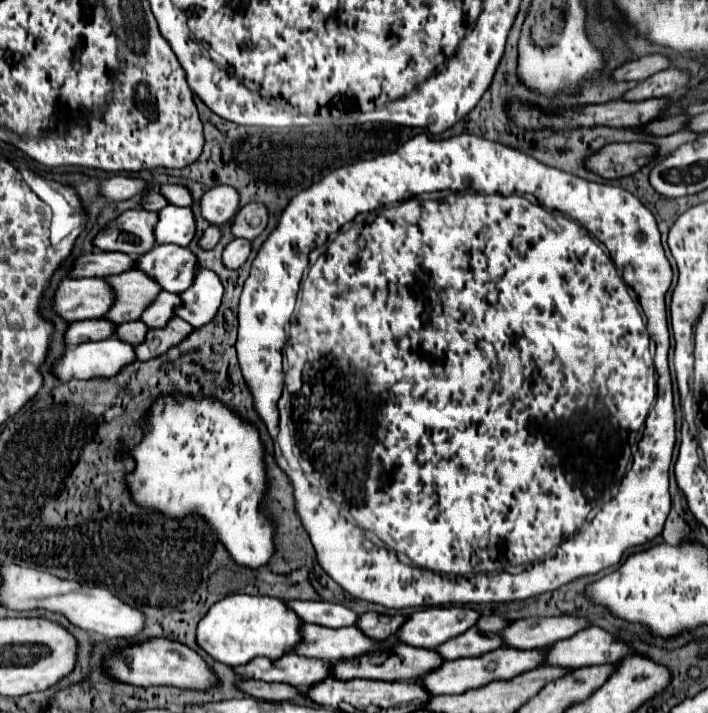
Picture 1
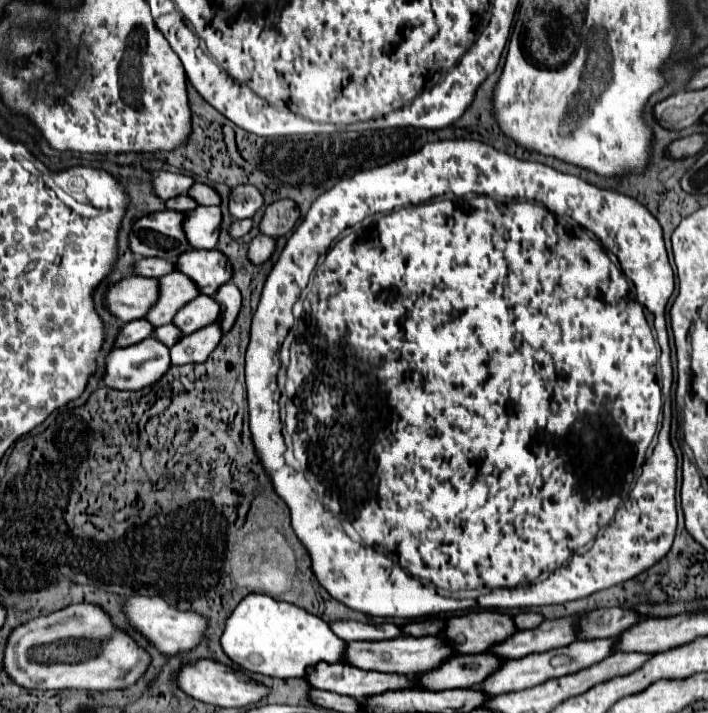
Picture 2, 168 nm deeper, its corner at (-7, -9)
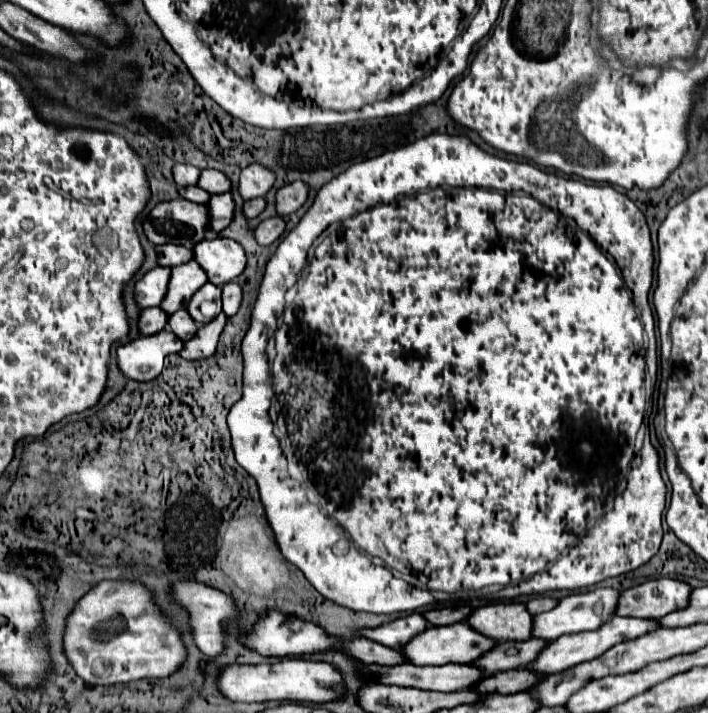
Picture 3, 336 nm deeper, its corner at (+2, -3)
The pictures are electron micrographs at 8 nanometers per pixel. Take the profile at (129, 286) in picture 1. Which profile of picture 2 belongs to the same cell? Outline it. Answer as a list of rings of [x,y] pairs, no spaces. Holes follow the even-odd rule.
[[[174,271],[174,273],[162,277],[160,283],[162,283],[162,299],[158,299],[158,303],[154,305],[154,311],[150,311],[150,315],[146,315],[150,319],[150,323],[154,323],[156,327],[172,323],[174,315],[186,303],[190,303],[192,299],[196,299],[200,295],[198,285],[180,271]]]

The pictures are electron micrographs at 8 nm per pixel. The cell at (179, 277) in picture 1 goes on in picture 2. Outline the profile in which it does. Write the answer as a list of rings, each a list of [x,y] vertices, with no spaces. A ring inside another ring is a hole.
[[[190,249],[178,259],[178,271],[198,283],[200,293],[214,295],[232,277],[230,259],[218,249]]]

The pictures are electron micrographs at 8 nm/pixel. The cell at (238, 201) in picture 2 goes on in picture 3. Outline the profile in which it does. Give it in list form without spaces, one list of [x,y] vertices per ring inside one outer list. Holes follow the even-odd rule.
[[[249,165],[241,171],[239,177],[239,195],[247,201],[247,199],[255,199],[255,197],[263,197],[271,185],[275,181],[275,175],[261,167],[261,165]]]

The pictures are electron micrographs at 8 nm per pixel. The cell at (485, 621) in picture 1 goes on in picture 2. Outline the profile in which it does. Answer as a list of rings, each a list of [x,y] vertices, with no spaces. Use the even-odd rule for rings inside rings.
[[[528,611],[528,613],[518,613],[514,621],[518,623],[518,629],[530,629],[530,627],[538,627],[544,621],[544,617],[540,613]]]

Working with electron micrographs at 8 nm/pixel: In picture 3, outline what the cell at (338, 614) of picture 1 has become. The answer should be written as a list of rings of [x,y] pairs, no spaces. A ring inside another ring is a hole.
[[[411,613],[407,617],[399,617],[391,623],[379,625],[375,629],[361,629],[357,631],[361,637],[377,641],[381,645],[389,645],[389,647],[401,647],[405,645],[409,639],[413,639],[415,635],[419,635],[421,631],[425,631],[429,627],[429,623],[419,615],[419,613]]]

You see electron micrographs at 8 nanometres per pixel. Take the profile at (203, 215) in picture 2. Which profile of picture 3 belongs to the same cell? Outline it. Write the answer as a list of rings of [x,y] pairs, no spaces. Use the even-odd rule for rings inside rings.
[[[221,193],[221,195],[211,195],[207,209],[209,209],[209,233],[219,233],[225,229],[233,217],[233,197],[231,193]]]

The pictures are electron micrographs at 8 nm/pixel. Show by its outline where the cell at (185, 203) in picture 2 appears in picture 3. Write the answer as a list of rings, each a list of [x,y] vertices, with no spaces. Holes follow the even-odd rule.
[[[193,185],[193,187],[183,187],[183,189],[179,189],[179,197],[187,199],[187,201],[193,201],[193,203],[207,203],[211,195],[205,193],[201,187]]]

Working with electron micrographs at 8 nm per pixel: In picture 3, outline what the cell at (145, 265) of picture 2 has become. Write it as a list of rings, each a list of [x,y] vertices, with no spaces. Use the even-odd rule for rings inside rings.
[[[161,245],[157,247],[157,265],[161,267],[175,267],[181,263],[191,261],[193,253],[187,247],[181,245]]]

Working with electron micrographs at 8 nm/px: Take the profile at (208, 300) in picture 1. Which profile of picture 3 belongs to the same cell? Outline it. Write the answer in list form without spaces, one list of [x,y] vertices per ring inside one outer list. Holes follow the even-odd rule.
[[[237,281],[225,283],[223,285],[223,313],[231,317],[237,313],[239,305],[241,305],[241,287],[237,285]]]

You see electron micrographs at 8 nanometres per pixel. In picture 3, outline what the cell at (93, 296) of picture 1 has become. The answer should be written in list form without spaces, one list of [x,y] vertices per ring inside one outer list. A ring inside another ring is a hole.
[[[155,267],[147,271],[137,283],[135,283],[135,303],[139,309],[145,307],[157,307],[161,299],[165,297],[169,281],[169,269],[167,267]]]

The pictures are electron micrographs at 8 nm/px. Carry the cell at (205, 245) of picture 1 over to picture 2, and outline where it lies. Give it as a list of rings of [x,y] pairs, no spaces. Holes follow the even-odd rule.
[[[240,219],[240,221],[234,221],[234,223],[232,223],[230,233],[238,239],[238,237],[246,235],[250,229],[252,229],[252,219]]]

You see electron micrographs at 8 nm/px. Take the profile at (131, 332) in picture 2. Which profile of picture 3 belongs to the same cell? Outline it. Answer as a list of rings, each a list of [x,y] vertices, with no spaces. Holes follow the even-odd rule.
[[[159,307],[143,309],[139,315],[139,323],[137,323],[141,335],[159,333],[165,329],[165,325],[167,325],[167,313],[163,313]]]

